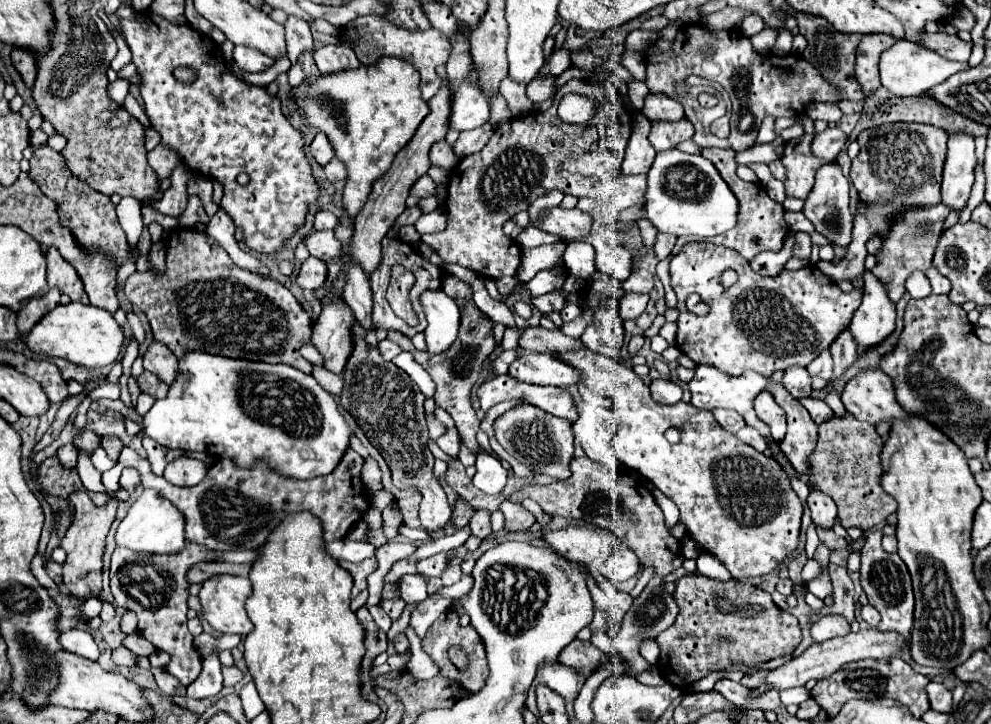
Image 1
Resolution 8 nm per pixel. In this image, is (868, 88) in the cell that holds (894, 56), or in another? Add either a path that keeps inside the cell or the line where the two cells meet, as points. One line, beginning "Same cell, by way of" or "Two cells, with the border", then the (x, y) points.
Two cells, with the border (882, 86), (880, 82), (879, 69), (880, 56), (887, 49), (889, 49), (889, 47), (892, 47), (896, 43), (896, 40)

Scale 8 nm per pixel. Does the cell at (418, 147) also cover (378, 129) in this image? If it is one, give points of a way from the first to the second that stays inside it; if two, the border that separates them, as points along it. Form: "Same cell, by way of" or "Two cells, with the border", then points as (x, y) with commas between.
Two cells, with the border (361, 209), (369, 196), (373, 183), (387, 173), (395, 157), (409, 144), (423, 119), (429, 114), (430, 109), (427, 102)

